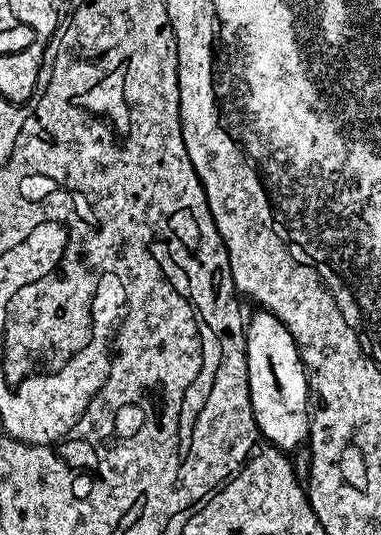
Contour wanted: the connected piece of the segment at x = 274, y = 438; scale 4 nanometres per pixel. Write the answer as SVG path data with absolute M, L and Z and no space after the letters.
M262 309L256 310L256 315L250 316L249 322L246 324L245 330L247 332L247 376L249 377L249 393L251 394L251 408L255 414L255 420L259 426L259 431L264 439L267 439L274 447L279 448L284 453L291 453L294 447L299 447L308 442L311 433L311 412L309 410L309 388L307 385L307 371L303 368L303 359L299 356L297 345L293 341L293 337L289 333L289 329L273 314L271 311L264 311Z

